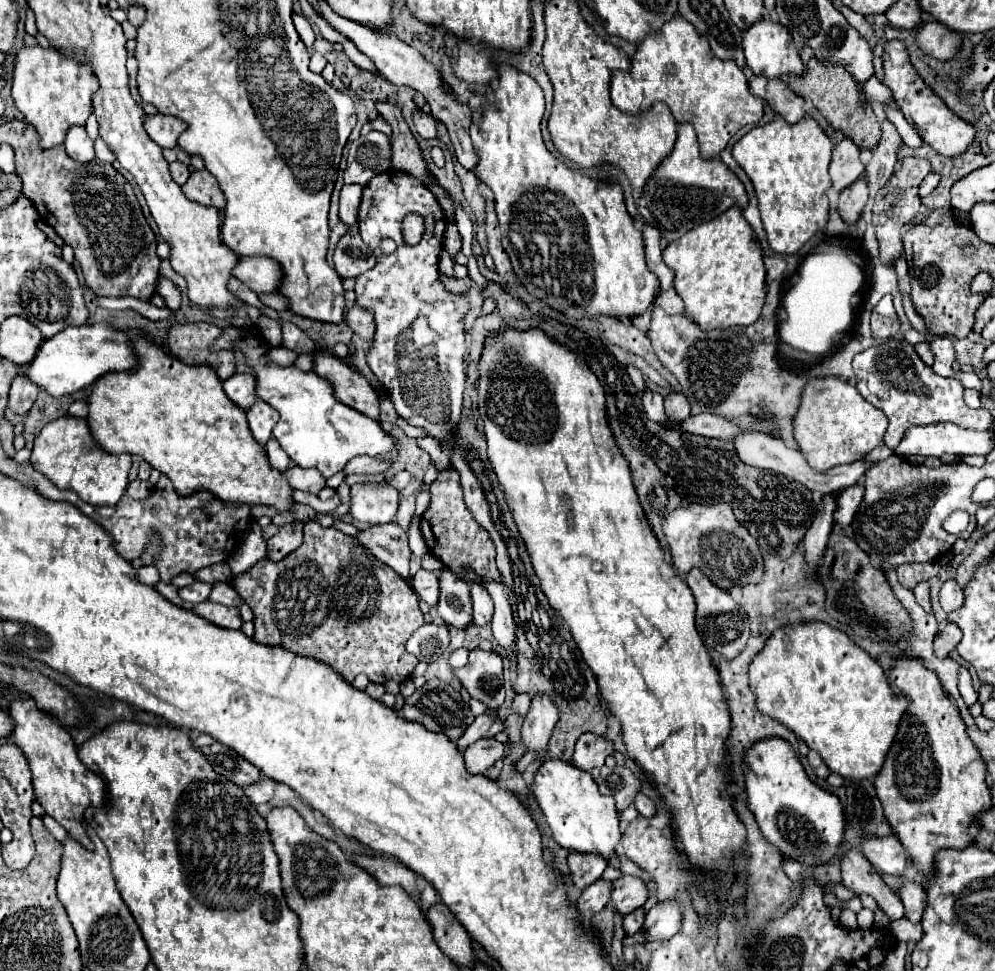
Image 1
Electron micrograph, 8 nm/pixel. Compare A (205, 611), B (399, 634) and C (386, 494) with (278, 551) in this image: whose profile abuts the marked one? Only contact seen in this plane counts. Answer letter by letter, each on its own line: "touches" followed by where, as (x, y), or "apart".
A: apart
B: touches (294, 549)
C: apart

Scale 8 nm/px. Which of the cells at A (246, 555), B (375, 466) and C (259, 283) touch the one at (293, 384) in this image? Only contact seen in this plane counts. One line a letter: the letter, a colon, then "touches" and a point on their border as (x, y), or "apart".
A: apart
B: touches (362, 455)
C: apart

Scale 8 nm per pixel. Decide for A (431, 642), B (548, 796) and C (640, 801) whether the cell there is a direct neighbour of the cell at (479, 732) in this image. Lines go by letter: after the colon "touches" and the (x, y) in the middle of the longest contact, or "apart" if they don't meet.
A: apart
B: apart
C: apart

